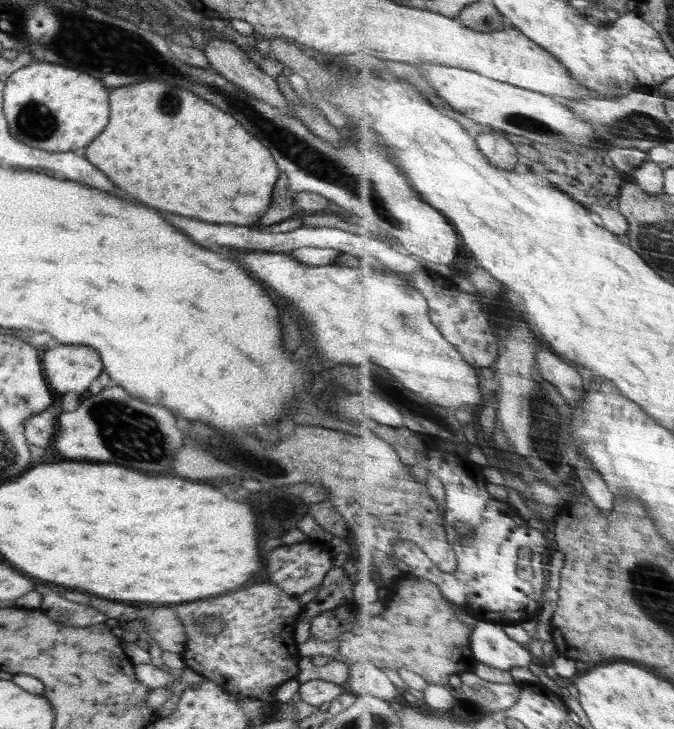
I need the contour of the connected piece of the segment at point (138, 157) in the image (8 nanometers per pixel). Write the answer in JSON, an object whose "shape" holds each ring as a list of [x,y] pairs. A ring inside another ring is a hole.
{"shape":[[[140,82],[110,92],[110,122],[104,132],[88,144],[86,158],[100,168],[118,188],[132,194],[146,206],[174,212],[214,224],[250,226],[270,206],[270,196],[280,170],[252,134],[248,134],[232,116],[206,104],[186,90],[165,82]]]}

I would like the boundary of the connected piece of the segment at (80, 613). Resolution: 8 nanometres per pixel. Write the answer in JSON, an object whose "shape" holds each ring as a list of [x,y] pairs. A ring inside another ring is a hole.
{"shape":[[[36,586],[36,592],[42,594],[40,610],[46,612],[58,624],[64,624],[64,626],[92,626],[92,624],[100,624],[100,622],[110,622],[106,618],[106,614],[102,614],[102,612],[90,608],[90,606],[64,600],[62,596],[58,596],[54,592],[46,592],[44,586]]]}

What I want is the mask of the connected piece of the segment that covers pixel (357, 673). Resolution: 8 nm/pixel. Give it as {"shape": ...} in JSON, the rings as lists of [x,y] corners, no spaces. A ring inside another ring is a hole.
{"shape":[[[373,662],[349,664],[345,688],[356,695],[376,695],[394,702],[403,695],[402,689],[392,682],[390,672]]]}

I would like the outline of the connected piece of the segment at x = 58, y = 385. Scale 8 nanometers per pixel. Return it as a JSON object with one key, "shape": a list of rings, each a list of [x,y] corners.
{"shape":[[[57,344],[41,360],[48,384],[57,392],[80,395],[104,370],[98,352],[90,346]]]}

